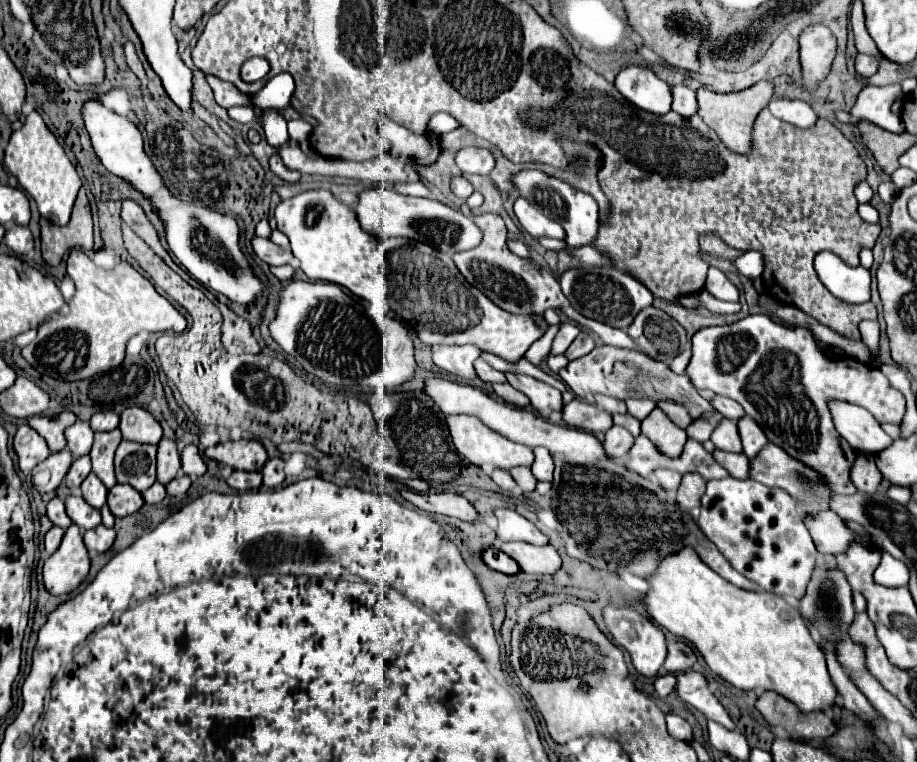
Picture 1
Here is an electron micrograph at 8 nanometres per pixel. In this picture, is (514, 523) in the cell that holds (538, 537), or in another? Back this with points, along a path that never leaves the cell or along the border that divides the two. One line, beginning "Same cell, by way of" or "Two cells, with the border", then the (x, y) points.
Same cell, by way of (526, 533)

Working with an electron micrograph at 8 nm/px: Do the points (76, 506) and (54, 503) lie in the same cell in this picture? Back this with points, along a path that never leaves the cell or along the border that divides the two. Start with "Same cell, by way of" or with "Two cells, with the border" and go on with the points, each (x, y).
Two cells, with the border (65, 500), (64, 503), (66, 506), (66, 513), (69, 515), (69, 518), (71, 518), (71, 520), (73, 521), (73, 524)

